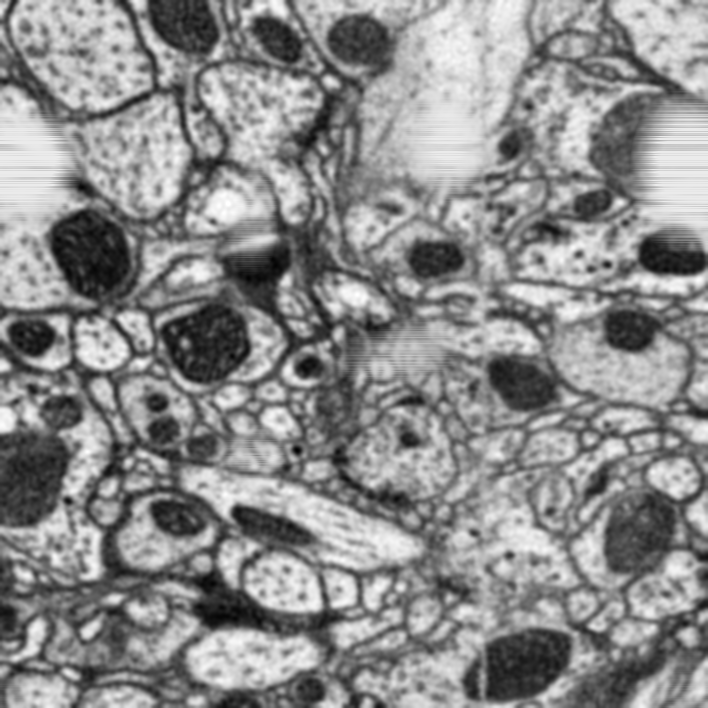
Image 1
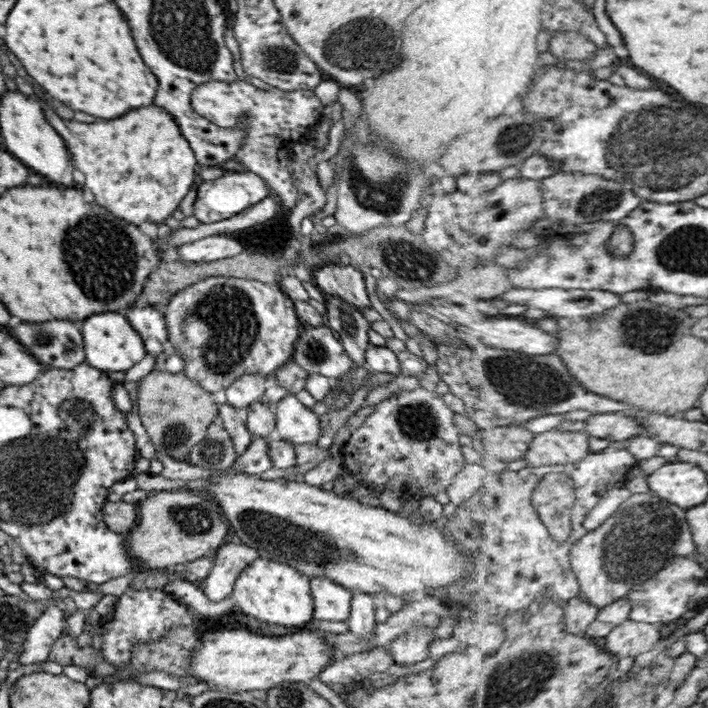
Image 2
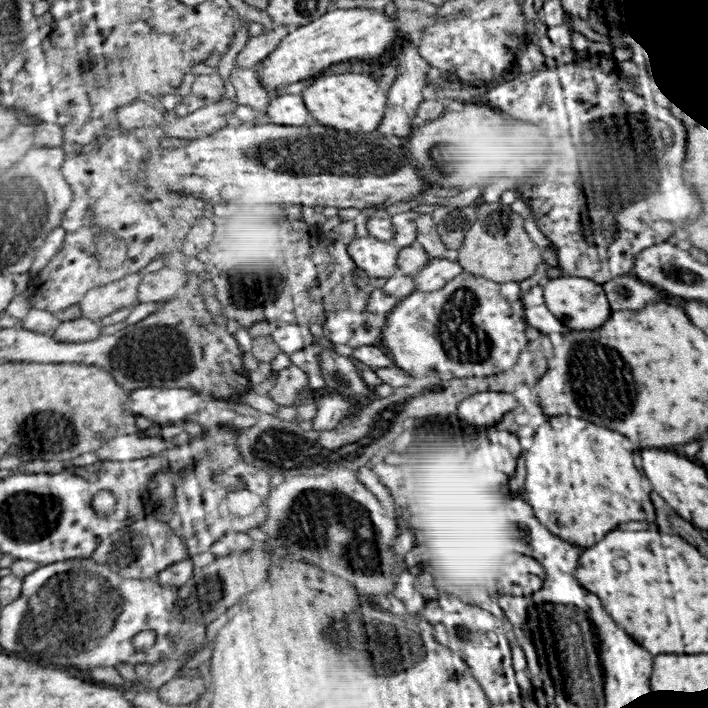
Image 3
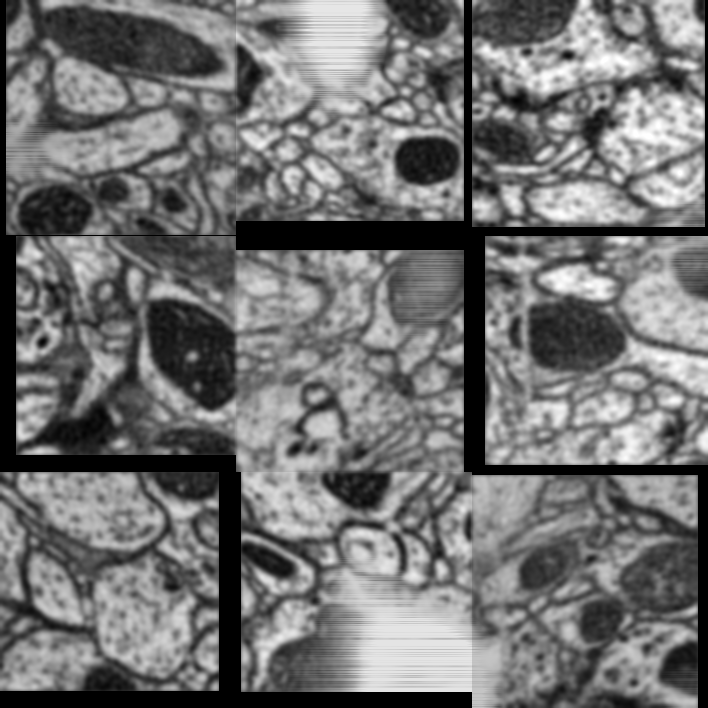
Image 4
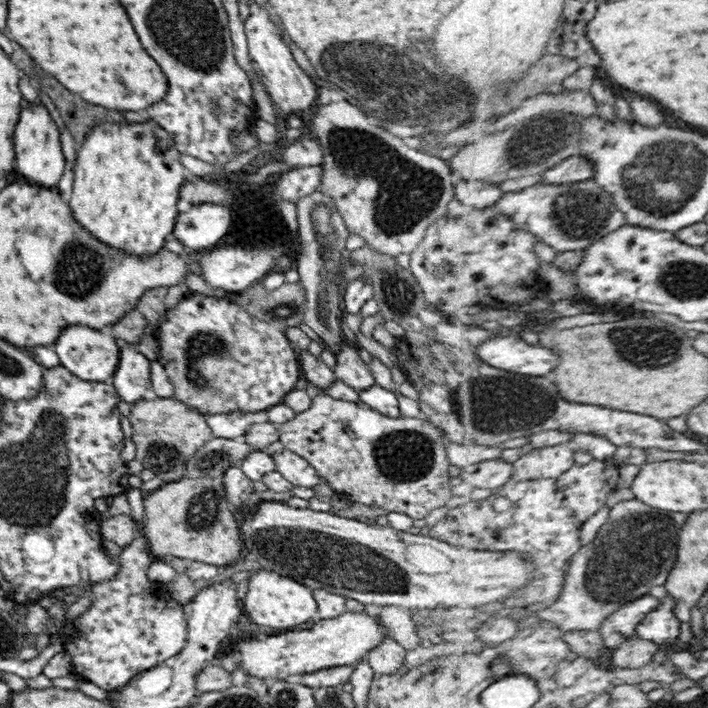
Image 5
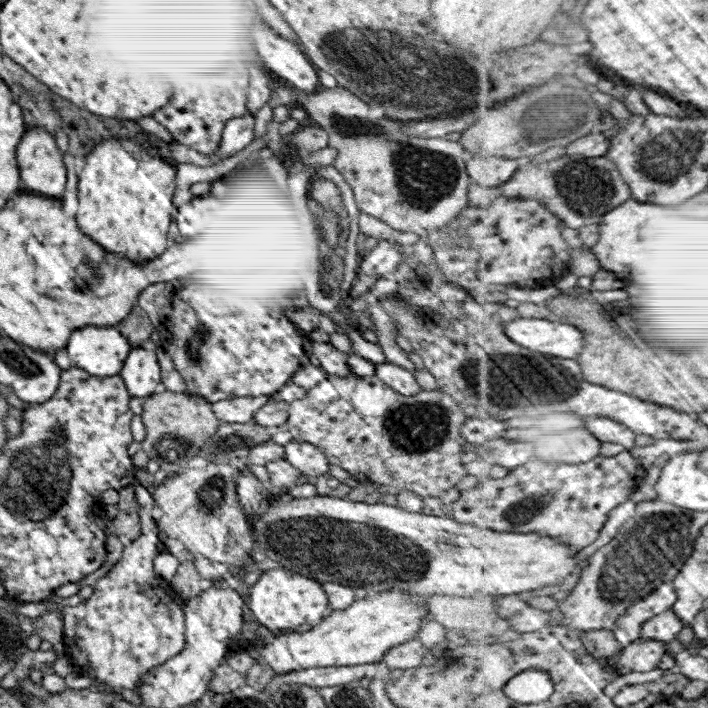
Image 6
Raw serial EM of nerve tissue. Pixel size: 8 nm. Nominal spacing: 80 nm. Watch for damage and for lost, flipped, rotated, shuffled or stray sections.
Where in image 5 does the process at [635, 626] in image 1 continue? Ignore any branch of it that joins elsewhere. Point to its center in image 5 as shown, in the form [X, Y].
[637, 653]

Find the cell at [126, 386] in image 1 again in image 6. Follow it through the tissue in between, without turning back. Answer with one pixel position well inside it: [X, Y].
[176, 424]

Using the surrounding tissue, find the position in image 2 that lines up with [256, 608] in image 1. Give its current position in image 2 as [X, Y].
[244, 611]

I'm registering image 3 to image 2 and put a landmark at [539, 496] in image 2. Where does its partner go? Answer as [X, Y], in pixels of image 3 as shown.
[121, 246]

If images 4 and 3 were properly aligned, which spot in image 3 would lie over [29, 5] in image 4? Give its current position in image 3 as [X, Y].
[414, 169]

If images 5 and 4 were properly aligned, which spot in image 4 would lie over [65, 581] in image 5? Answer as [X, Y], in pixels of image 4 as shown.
[579, 83]

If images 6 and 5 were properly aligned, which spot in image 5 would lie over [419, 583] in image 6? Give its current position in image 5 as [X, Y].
[401, 596]

